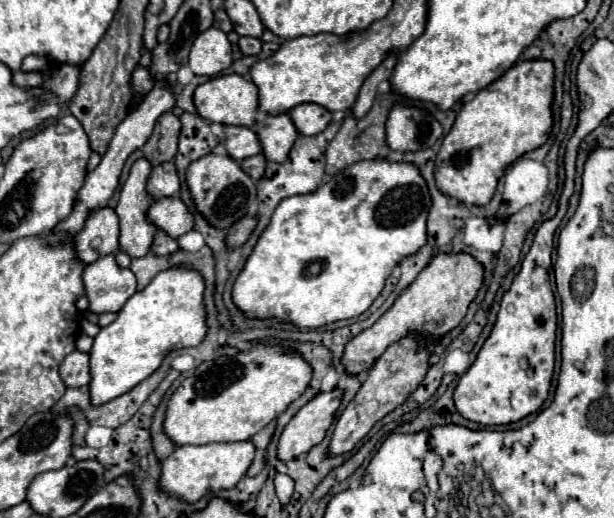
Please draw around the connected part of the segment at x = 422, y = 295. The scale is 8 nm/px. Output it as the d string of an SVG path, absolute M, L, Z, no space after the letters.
M466 252L458 254L436 254L432 262L418 274L418 278L402 292L390 310L386 310L376 324L368 330L354 336L344 350L342 362L350 374L360 374L384 354L384 350L400 340L406 332L428 332L436 338L442 338L452 328L456 328L468 312L470 302L476 298L478 290L484 284L484 266L474 256Z

